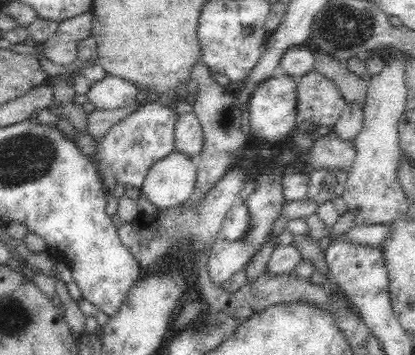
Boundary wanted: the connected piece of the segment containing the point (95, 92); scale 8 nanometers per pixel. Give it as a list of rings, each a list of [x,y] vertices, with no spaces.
[[[107,75],[94,82],[88,92],[88,100],[97,110],[113,110],[127,106],[139,96],[133,83],[118,76]]]

